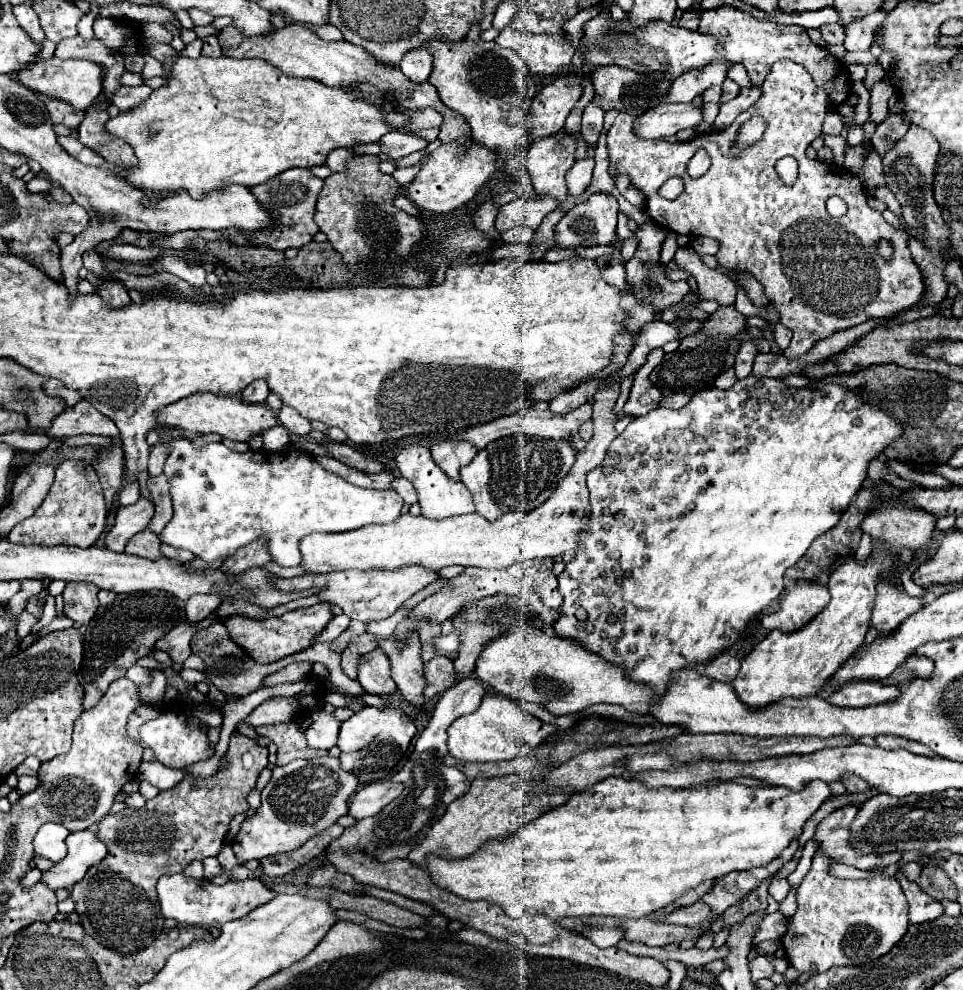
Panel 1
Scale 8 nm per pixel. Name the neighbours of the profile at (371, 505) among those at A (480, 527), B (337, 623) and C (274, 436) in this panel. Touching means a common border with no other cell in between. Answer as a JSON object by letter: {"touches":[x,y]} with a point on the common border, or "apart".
{"A":{"touches":[340,532]},"B":"apart","C":{"touches":[275,451]}}

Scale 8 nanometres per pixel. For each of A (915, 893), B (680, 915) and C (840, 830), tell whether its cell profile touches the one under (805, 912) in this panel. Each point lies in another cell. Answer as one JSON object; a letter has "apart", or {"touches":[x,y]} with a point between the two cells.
{"A":{"touches":[905,896]},"B":"apart","C":{"touches":[828,855]}}

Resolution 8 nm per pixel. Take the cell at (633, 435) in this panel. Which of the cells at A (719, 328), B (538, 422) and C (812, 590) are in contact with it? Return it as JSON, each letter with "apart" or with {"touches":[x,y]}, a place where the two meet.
{"A":{"touches":[702,389]},"B":"apart","C":{"touches":[782,591]}}

